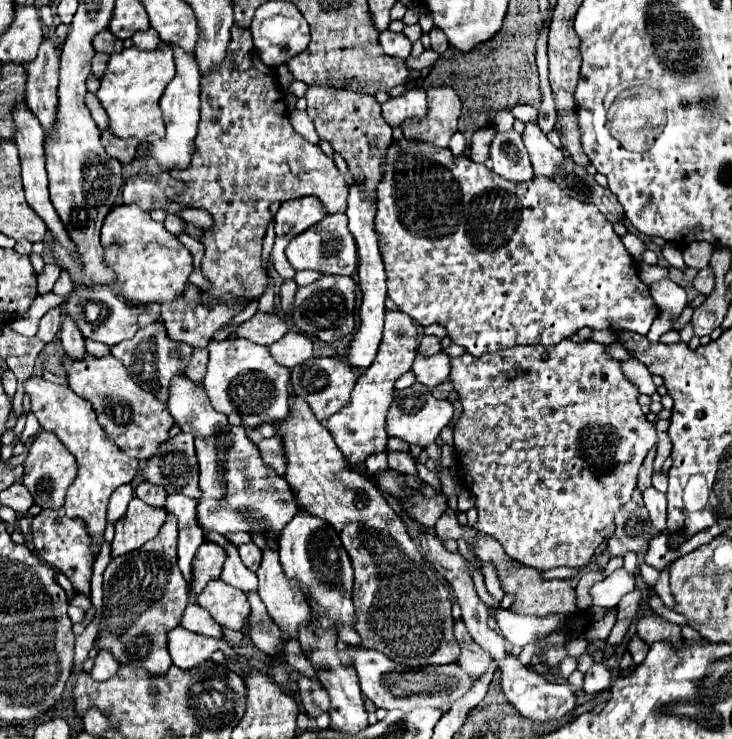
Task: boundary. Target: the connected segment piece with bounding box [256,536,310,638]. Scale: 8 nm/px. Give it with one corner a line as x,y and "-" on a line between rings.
274,536
268,538
266,546
262,548
262,564
256,572
256,576
258,576
258,594
260,594
262,602
266,604
270,618
278,624
278,628
282,630
282,634
286,638
298,638
298,626
308,624
310,608
308,608
306,598
300,592
300,586
294,580
286,578
280,558
278,558
278,540

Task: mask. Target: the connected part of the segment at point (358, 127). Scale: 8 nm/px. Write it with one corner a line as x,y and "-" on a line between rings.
312,84
308,86
306,100
306,112
314,122
318,136
328,140
332,148
342,154
354,176
366,176
362,194
368,198
376,198
376,184
380,182
380,164
384,162
384,152
388,150
388,144
392,144
392,128
384,122
376,98
362,92
352,92
348,88

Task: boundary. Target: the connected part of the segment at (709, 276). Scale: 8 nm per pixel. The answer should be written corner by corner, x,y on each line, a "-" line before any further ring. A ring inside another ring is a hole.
702,268
694,280
694,288
704,294
704,296
710,296
712,290
714,290
714,274
710,268

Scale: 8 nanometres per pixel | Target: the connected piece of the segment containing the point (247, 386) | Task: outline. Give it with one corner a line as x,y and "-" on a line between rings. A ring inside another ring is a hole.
244,338
234,340
212,340
208,344
210,360
206,368
204,388
212,400
212,406
218,412
224,414
240,414
240,418
256,428
264,422
276,422
282,420
290,410
290,394
288,394
288,382
290,382
290,370
280,366
276,360
272,360
266,346
258,346

